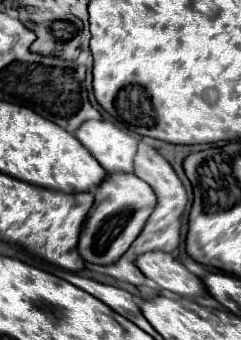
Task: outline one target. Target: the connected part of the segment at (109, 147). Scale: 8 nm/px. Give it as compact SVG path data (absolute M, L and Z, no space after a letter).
M106 120L84 122L74 134L108 172L130 172L138 140Z

